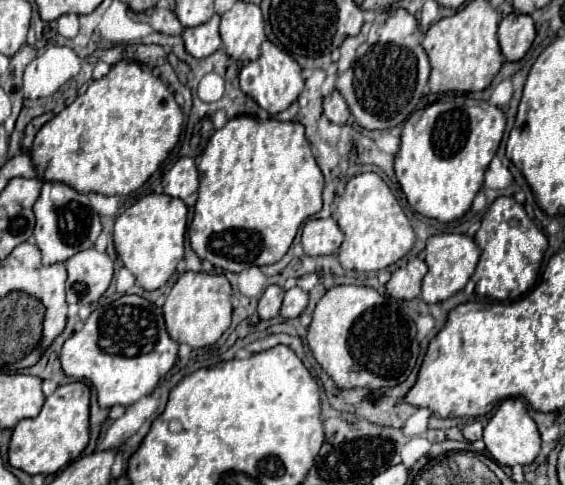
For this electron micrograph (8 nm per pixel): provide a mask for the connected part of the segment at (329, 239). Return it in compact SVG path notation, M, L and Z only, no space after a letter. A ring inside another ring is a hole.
M312 218L304 224L302 246L308 256L326 256L334 254L342 244L342 230L336 220L330 218Z

